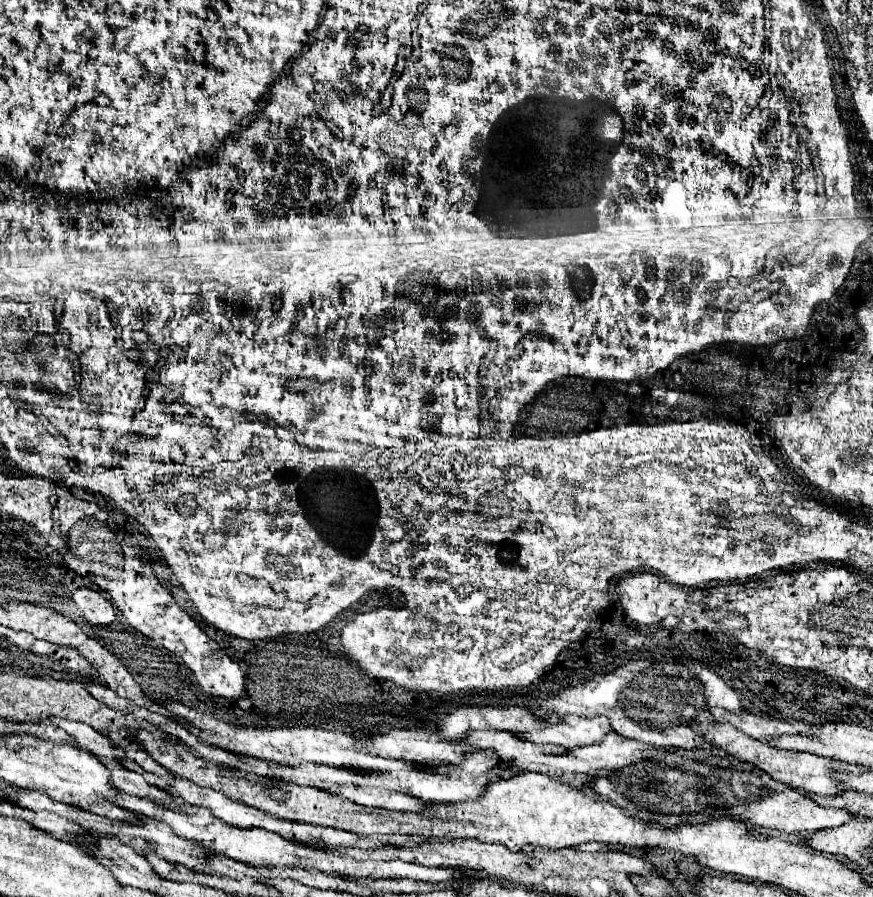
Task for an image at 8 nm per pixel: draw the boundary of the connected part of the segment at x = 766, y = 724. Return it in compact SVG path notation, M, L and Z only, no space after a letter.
M726 712L726 720L736 726L738 730L742 730L744 734L752 736L752 738L778 738L778 736L794 736L800 734L792 724L788 722L778 722L778 720L764 720L760 716L742 712L742 714L734 714L734 712Z

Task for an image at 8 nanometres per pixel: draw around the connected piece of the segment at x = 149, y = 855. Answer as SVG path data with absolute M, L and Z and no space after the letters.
M146 852L146 854L144 854L144 858L154 866L154 870L156 870L160 876L164 876L164 874L166 874L166 870L170 868L170 864L168 864L166 860L158 858L154 852Z

